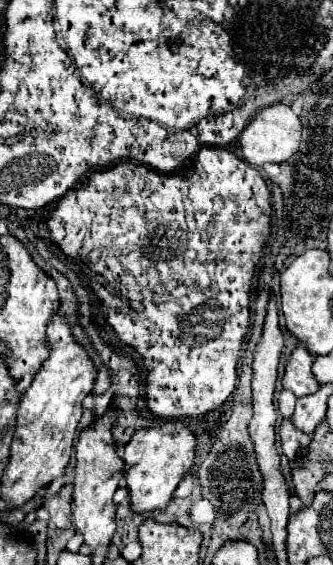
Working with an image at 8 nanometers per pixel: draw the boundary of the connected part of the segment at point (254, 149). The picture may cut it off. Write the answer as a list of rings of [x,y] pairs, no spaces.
[[[273,104],[269,108],[259,110],[253,120],[247,124],[247,128],[241,132],[241,154],[243,160],[249,162],[255,168],[261,168],[267,162],[285,162],[291,158],[301,142],[301,122],[299,116],[285,104]]]

